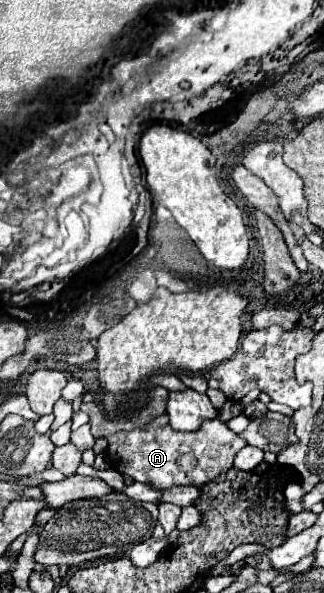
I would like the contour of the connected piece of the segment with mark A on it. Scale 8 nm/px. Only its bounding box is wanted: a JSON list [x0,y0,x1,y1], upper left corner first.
[106,414,246,490]

